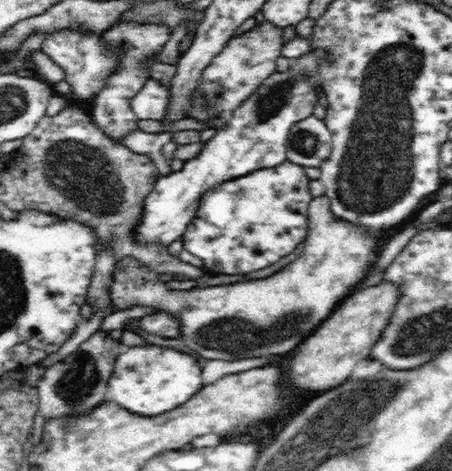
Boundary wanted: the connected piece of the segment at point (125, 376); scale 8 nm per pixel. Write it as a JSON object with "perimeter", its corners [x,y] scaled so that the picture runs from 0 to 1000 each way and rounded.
{"perimeter":[[[336,728],[285,735],[277,745],[254,756],[250,781],[250,794],[241,803],[239,851],[263,858],[290,879],[301,875],[301,881],[338,885],[356,881],[363,873],[383,873],[398,858],[416,854],[449,822],[449,781],[438,775],[434,758],[394,741],[381,741],[381,737],[358,737]]]}

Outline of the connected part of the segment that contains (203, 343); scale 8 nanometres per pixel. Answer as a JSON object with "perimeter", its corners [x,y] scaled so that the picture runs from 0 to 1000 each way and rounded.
{"perimeter":[[[721,414],[692,418],[673,527],[597,586],[447,616],[372,616],[336,569],[303,548],[270,544],[248,582],[243,635],[257,658],[327,645],[350,662],[376,665],[398,686],[398,715],[416,718],[409,730],[458,764],[597,764],[606,756],[604,771],[615,773],[788,616],[810,588],[805,573],[841,541],[865,499],[854,488],[812,497],[801,482],[741,463],[732,435]]]}

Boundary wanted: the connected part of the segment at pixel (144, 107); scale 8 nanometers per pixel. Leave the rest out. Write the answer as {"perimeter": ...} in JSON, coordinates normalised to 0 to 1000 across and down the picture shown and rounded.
{"perimeter":[[[336,166],[323,170],[323,183],[288,212],[288,227],[303,251],[354,257],[378,221],[376,191]]]}

